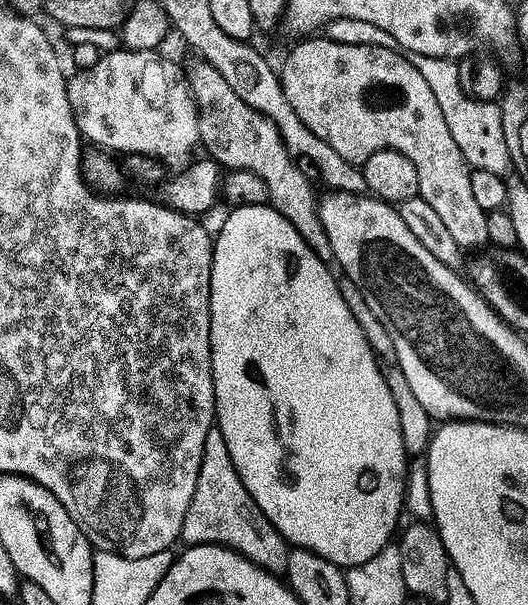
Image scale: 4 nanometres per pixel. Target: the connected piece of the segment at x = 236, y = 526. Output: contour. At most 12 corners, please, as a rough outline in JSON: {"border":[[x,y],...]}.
{"border":[[216,428],[204,440],[186,546],[285,571],[291,547],[248,496]]}

